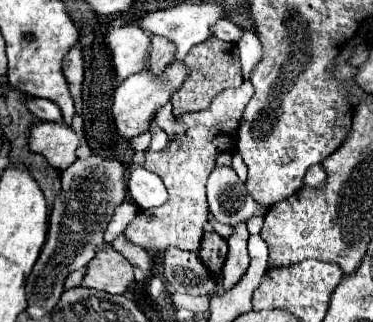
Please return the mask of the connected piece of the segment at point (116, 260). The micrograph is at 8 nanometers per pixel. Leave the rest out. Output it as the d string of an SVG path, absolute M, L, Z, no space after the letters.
M111 246L98 250L89 261L81 287L91 287L97 291L107 291L112 295L123 294L133 283L133 267L129 261Z

